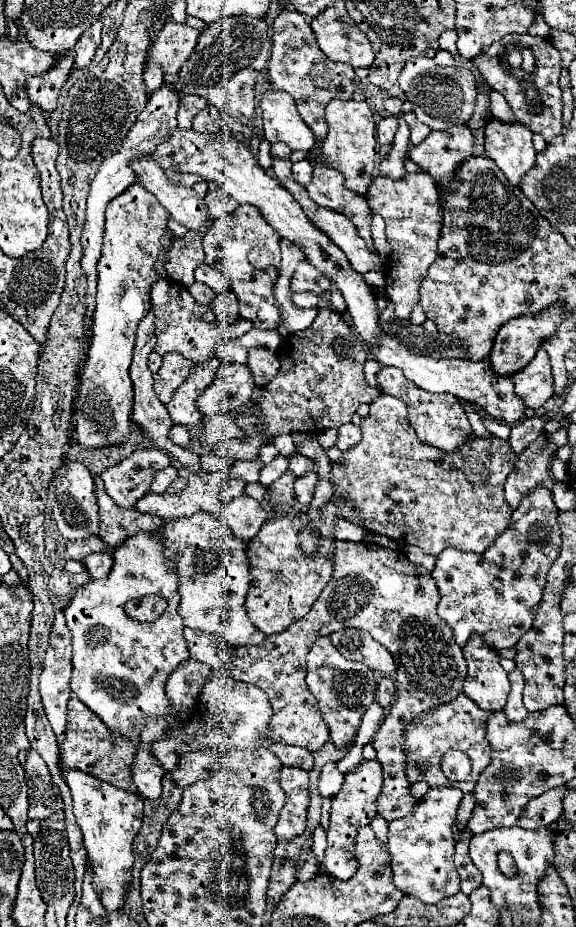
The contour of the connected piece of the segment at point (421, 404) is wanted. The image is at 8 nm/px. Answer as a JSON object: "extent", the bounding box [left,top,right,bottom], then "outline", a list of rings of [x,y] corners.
{"extent":[376,367,474,453],"outline":[[[382,367],[376,377],[378,377],[380,389],[384,393],[394,395],[408,405],[408,421],[424,445],[450,453],[450,451],[462,449],[464,441],[472,441],[474,431],[470,427],[468,415],[454,395],[444,395],[444,393],[432,395],[428,391],[420,391],[420,387],[416,387],[410,379],[404,379],[404,375],[400,375],[400,371],[396,371],[396,367]]]}

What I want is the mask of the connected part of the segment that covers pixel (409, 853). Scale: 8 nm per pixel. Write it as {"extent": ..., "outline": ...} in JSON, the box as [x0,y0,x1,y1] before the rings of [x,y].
{"extent":[388,787,462,904],"outline":[[[430,787],[418,801],[416,811],[404,819],[390,823],[388,849],[392,857],[393,881],[404,894],[426,904],[437,904],[444,897],[460,891],[460,875],[454,867],[454,819],[462,799],[462,791],[456,787]]]}

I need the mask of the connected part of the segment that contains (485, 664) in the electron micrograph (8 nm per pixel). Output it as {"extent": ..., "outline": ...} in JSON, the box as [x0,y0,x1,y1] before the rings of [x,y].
{"extent":[462,635,510,711],"outline":[[[472,635],[468,647],[462,651],[468,663],[464,693],[484,711],[502,711],[510,693],[510,681],[496,651],[490,649],[480,635]]]}

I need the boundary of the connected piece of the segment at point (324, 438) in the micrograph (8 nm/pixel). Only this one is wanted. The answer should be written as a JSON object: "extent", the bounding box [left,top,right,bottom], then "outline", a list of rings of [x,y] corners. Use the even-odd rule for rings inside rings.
{"extent":[316,429,338,451],"outline":[[[328,429],[328,431],[320,431],[320,433],[316,435],[316,439],[318,439],[320,447],[322,447],[324,451],[328,451],[330,447],[336,445],[336,435],[338,435],[336,429]]]}

